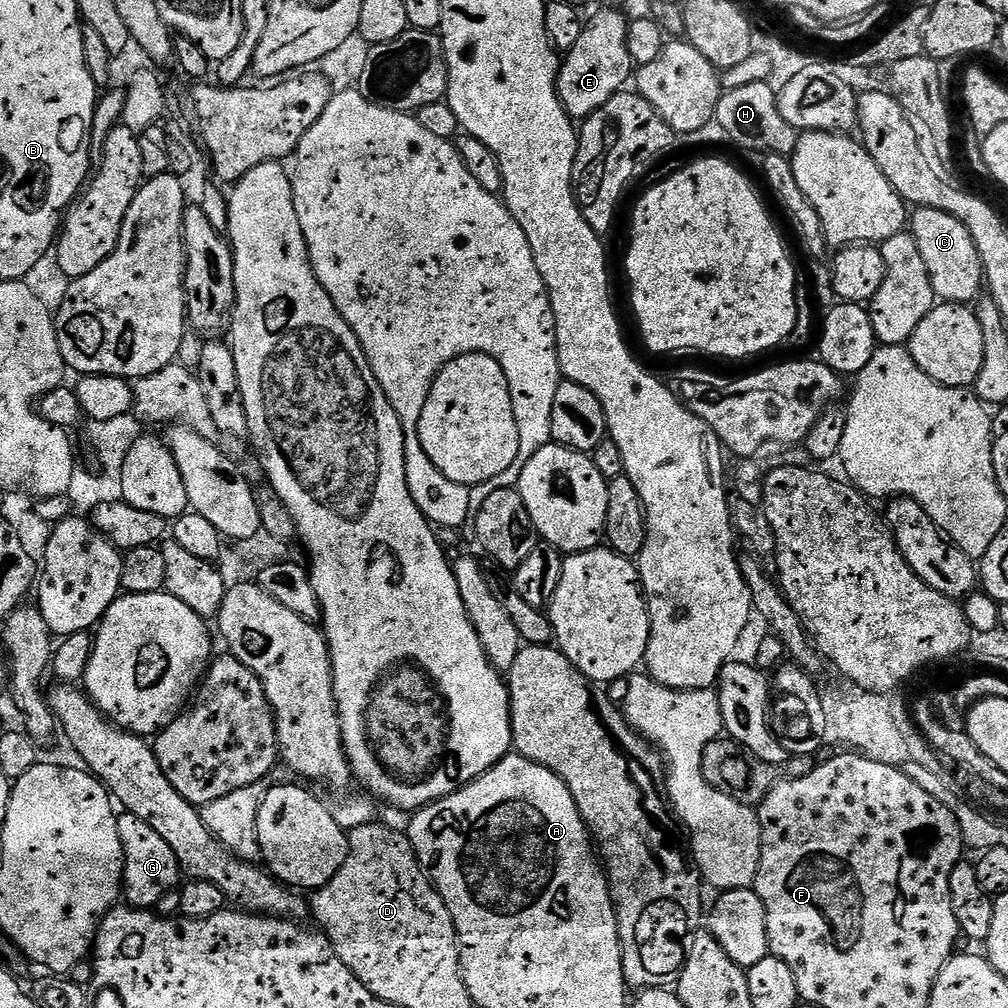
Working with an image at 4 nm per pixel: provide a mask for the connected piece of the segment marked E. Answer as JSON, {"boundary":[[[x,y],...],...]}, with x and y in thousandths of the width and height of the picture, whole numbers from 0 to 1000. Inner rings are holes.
{"boundary":[[[599,8],[594,11],[589,13],[587,17],[582,17],[577,35],[573,37],[573,43],[559,57],[556,73],[552,77],[552,92],[556,94],[560,108],[571,121],[582,119],[585,113],[589,113],[589,109],[601,105],[601,101],[605,101],[605,97],[620,90],[622,83],[619,82],[622,79],[624,82],[629,75],[629,64],[623,49],[624,19],[618,11],[609,8]]]}

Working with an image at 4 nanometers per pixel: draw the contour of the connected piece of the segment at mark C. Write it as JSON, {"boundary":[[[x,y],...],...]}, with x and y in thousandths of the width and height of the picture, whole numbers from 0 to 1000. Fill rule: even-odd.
{"boundary":[[[911,206],[904,211],[903,229],[907,240],[911,240],[919,268],[923,268],[923,284],[927,284],[930,295],[942,302],[963,303],[973,293],[976,265],[962,228],[935,208]]]}

